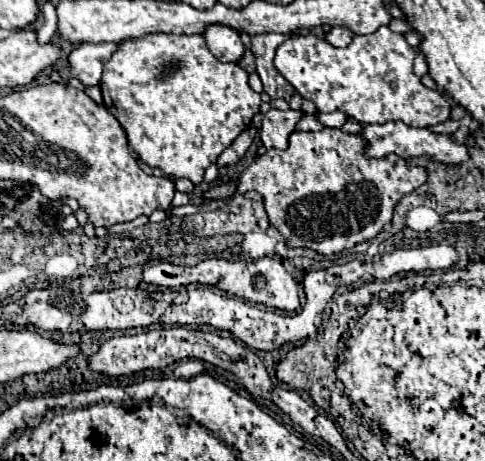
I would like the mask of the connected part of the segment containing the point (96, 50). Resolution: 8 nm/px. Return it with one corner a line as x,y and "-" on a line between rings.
86,42
80,44
68,56
72,76
82,80
86,86
100,84
102,68
112,58
116,48
118,48
118,44
104,44
104,42
100,42
100,44
86,44

